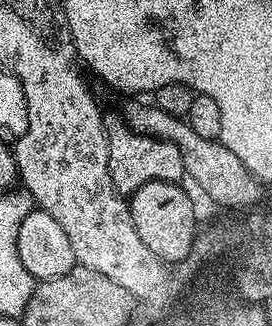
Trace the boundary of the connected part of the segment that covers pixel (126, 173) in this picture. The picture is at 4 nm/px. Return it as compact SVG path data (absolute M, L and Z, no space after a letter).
M119 112L104 113L104 130L106 131L110 179L121 195L134 194L138 191L138 187L146 183L155 181L180 183L185 180L182 151L174 143L134 132Z

